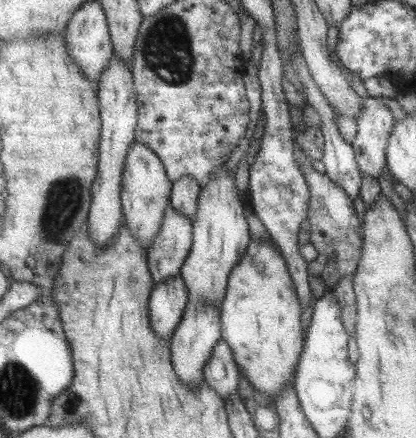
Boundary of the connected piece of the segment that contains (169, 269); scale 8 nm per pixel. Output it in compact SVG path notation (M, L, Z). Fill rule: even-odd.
M171 205L148 251L154 286L180 273L192 246L193 224Z

